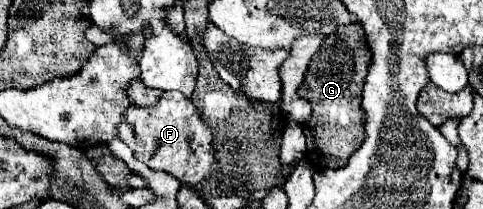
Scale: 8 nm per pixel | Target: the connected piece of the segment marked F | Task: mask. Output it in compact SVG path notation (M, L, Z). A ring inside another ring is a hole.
M163 92L159 102L147 108L131 106L117 126L119 138L133 150L133 156L145 162L151 170L167 172L185 186L201 186L213 180L217 172L217 158L213 148L213 134L201 120L197 108L181 92Z

